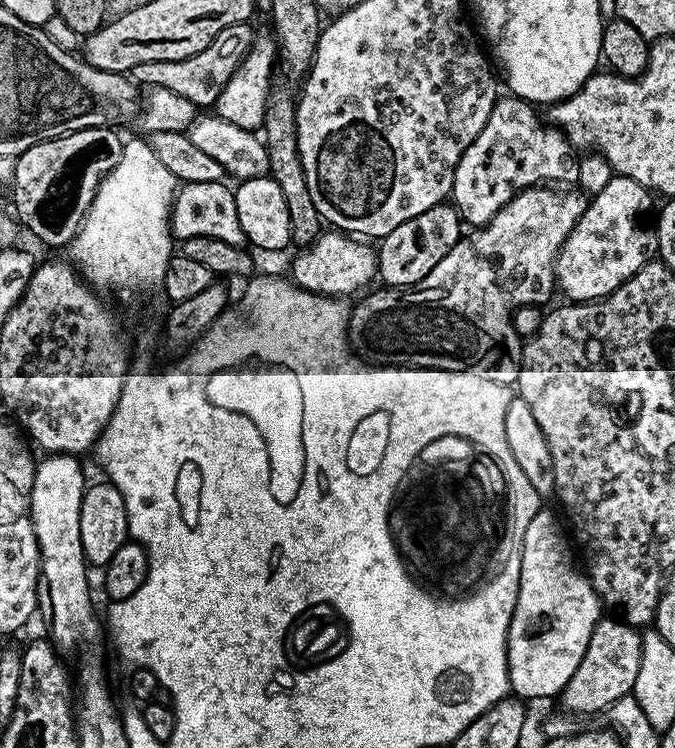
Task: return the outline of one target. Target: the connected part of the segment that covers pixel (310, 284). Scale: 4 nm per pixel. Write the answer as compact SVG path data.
M339 230L321 231L319 238L309 248L295 253L297 256L292 264L290 279L307 292L316 292L320 296L348 298L351 292L363 293L369 287L367 284L378 276L378 252L368 244L371 243Z

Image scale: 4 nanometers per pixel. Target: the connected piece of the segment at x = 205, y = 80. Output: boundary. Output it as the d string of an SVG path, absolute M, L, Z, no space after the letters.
M245 22L222 30L222 34L218 34L218 38L214 38L214 42L206 46L206 50L190 58L170 62L142 62L142 66L132 68L131 79L140 86L162 86L166 90L174 90L174 94L182 94L182 98L197 106L215 105L216 99L244 61L244 55L252 48L254 39L252 26L251 23Z

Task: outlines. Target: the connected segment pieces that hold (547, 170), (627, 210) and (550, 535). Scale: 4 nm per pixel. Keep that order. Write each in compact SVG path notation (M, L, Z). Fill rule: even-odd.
M504 94L499 97L490 110L490 118L486 118L486 126L482 126L482 134L466 146L458 166L454 170L454 182L452 183L451 203L460 214L461 221L468 226L483 226L489 224L492 219L505 208L510 201L527 188L537 186L576 186L580 182L580 160L577 149L567 136L555 126L549 126L542 119L535 107L527 100L518 96Z
M613 175L603 190L591 197L588 208L578 218L576 228L566 238L562 250L556 255L555 287L565 292L572 302L602 300L610 295L622 282L629 280L639 268L653 259L656 252L656 229L654 227L654 208L652 212L653 193L625 176Z
M541 510L534 514L534 518L530 518L530 526L526 526L524 535L518 540L520 585L508 623L508 687L525 701L544 700L547 696L559 697L566 682L574 678L574 670L578 670L578 662L582 662L582 654L586 654L586 646L590 646L590 634L602 619L602 601L592 589L587 575L578 567L577 561L576 564L572 561L572 552L568 549L570 540L565 536L560 533L560 524L555 514Z

